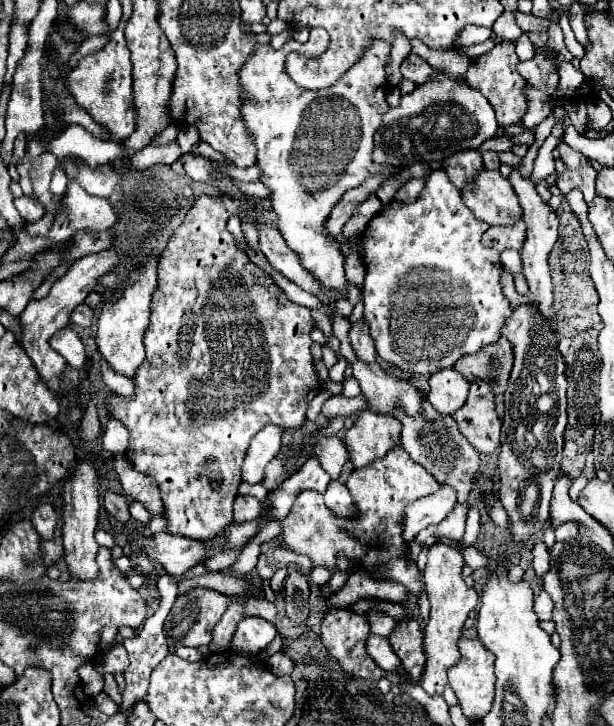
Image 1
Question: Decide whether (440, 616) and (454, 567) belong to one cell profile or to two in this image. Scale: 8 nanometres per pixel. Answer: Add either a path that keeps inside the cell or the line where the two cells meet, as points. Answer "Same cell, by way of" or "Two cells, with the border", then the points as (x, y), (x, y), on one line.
Same cell, by way of (439, 592)

